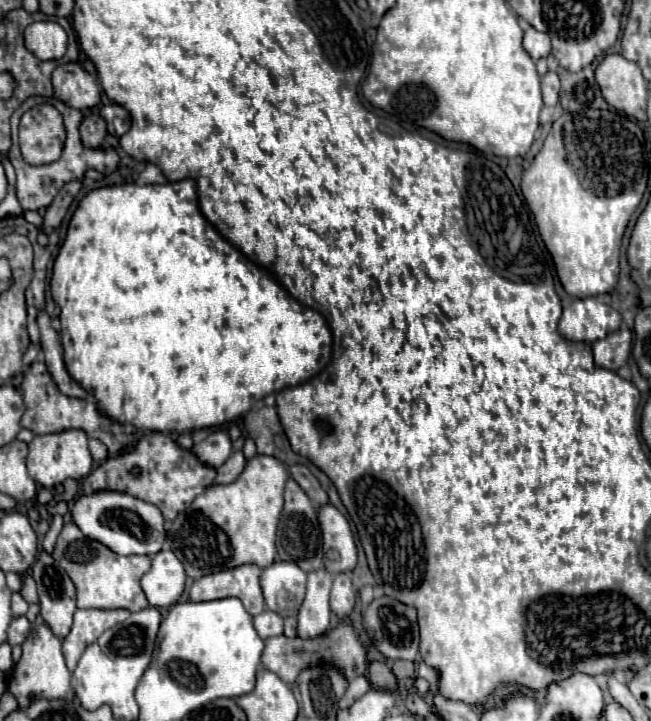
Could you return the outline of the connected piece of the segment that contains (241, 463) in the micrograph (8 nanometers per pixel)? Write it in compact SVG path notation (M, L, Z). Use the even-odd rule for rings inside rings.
M233 452L227 458L227 462L223 466L219 466L215 482L217 484L231 484L243 472L243 468L245 468L245 456L243 456L243 452Z

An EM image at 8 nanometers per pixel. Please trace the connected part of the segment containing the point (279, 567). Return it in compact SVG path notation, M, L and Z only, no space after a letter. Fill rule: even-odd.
M273 562L261 574L261 590L269 610L279 616L295 616L305 598L307 574L295 562Z

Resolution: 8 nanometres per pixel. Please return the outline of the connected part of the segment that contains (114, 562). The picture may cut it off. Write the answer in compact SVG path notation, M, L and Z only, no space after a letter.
M67 522L57 538L53 558L63 570L67 570L77 588L77 608L123 608L139 612L149 606L139 586L141 576L151 568L147 556L119 556L105 544L87 538L75 522Z

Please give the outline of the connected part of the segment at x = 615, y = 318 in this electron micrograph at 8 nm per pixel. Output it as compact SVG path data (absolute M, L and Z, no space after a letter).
M597 298L573 300L563 308L559 320L559 332L573 342L593 344L599 338L615 332L621 324L621 316L611 306L605 306Z

